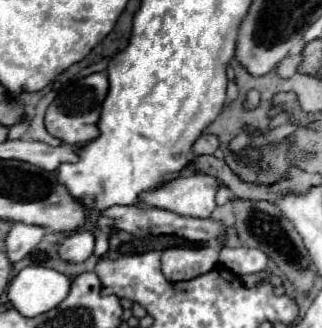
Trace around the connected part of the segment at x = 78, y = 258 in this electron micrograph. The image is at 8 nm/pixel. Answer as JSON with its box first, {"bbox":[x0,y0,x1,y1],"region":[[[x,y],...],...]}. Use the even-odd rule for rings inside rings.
{"bbox":[59,228,95,262],"region":[[[87,228],[79,230],[75,236],[69,236],[59,246],[59,256],[69,262],[83,262],[93,254],[95,236]]]}

